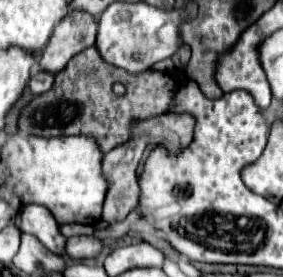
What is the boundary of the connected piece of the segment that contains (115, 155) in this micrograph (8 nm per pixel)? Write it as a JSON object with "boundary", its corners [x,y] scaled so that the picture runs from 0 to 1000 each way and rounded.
{"boundary":[[[445,509],[360,567],[360,625],[382,653],[382,690],[367,718],[360,791],[375,805],[438,798],[459,755],[488,740],[488,653],[481,610],[502,574],[516,516]]]}

